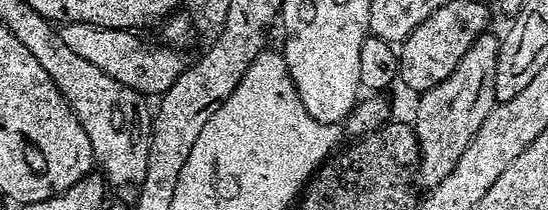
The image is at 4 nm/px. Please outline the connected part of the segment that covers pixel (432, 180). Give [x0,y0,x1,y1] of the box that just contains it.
[411,30,501,190]

